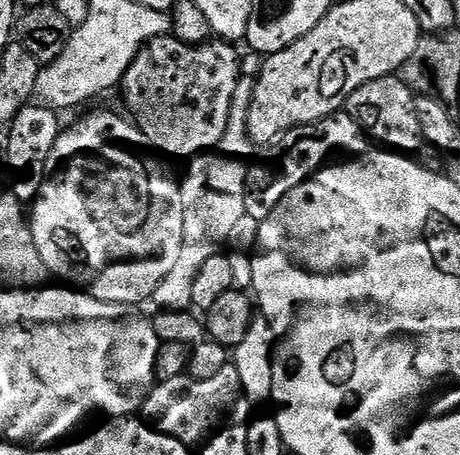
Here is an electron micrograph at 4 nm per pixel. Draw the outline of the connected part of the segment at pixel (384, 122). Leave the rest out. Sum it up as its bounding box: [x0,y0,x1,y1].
[346,75,425,155]

